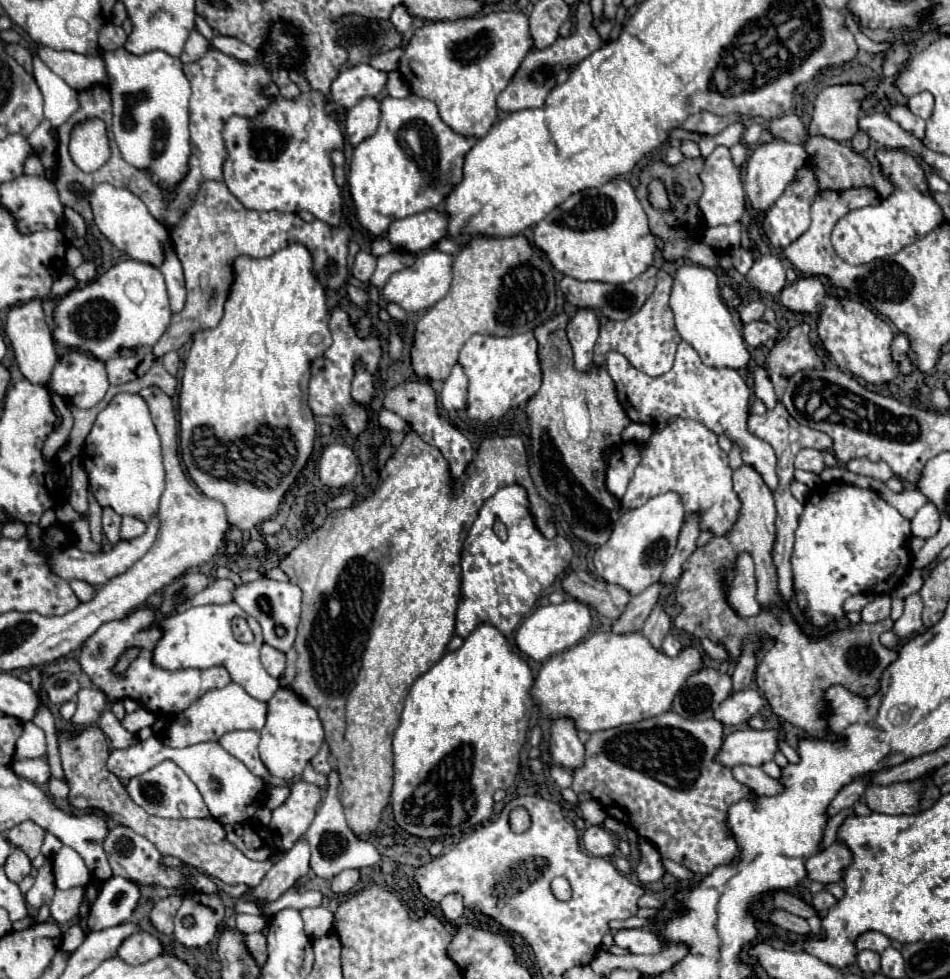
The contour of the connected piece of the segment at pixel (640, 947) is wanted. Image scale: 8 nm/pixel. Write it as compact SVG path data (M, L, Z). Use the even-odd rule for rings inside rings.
M618 930L614 944L632 954L658 954L666 948L652 930Z

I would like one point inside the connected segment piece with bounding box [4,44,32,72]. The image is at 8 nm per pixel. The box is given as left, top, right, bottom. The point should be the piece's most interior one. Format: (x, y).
(23, 56)

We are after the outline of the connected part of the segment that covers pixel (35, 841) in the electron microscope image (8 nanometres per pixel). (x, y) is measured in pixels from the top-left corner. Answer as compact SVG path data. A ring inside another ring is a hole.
M22 822L6 832L6 840L10 842L10 846L20 848L30 860L34 860L40 854L44 834L46 830L36 826L34 822Z

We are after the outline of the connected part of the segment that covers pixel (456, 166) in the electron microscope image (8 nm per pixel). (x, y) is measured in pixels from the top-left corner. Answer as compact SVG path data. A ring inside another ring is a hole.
M410 94L406 98L382 98L382 120L378 130L362 140L354 148L354 156L348 170L348 186L352 200L356 204L356 218L358 222L372 234L372 236L384 236L390 222L396 218L406 218L418 212L424 212L428 208L436 208L442 204L442 200L448 196L448 192L462 180L462 164L468 150L478 140L472 136L460 136L452 132L440 118L436 104L432 100L420 98L416 94ZM412 120L422 120L432 128L432 134L436 136L436 168L422 168L410 156L398 140L398 132L404 124Z

